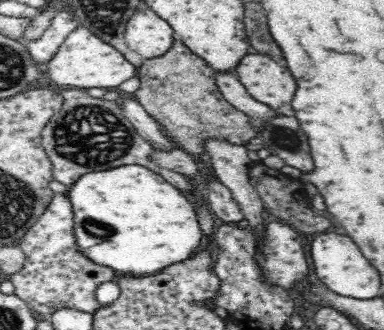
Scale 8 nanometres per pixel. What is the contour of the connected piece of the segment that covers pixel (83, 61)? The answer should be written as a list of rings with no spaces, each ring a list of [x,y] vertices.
[[[78,26],[60,45],[52,60],[48,61],[48,75],[54,86],[90,89],[102,87],[116,89],[126,79],[137,75],[136,67],[130,64],[114,46],[102,41],[84,26]]]

